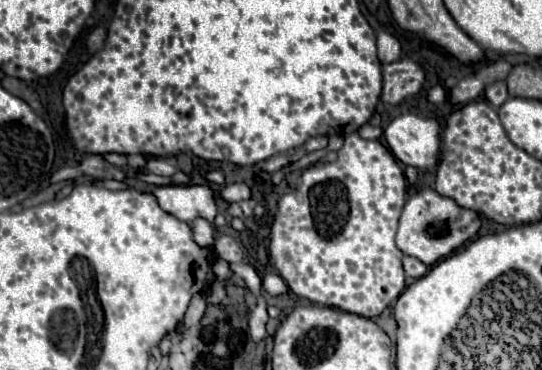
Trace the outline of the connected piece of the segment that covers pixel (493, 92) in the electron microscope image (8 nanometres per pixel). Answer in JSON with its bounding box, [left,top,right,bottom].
[485,81,509,109]

